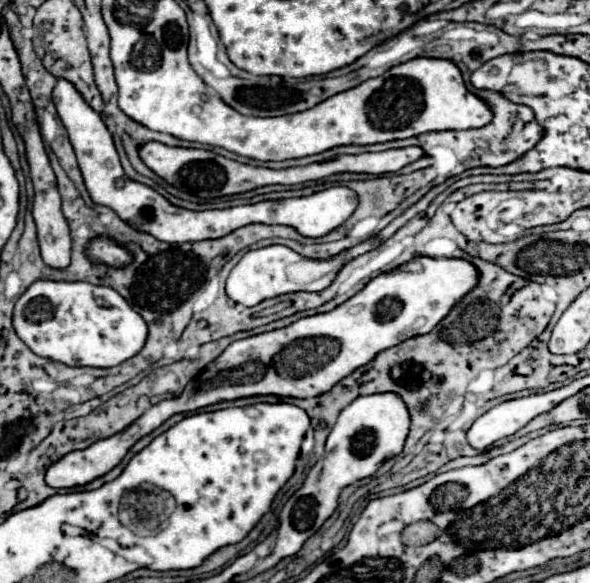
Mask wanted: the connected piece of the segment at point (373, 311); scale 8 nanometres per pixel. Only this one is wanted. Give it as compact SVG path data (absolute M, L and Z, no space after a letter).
M416 257L390 273L374 277L360 293L328 313L304 317L288 327L234 341L218 359L212 361L212 365L208 365L186 385L182 395L160 401L122 433L96 441L82 451L72 451L50 465L46 471L46 483L56 489L68 489L86 485L106 475L124 459L128 449L138 439L160 427L176 413L188 413L252 395L300 399L322 395L340 379L370 363L380 351L390 349L410 337L430 333L476 285L478 269L466 259Z

